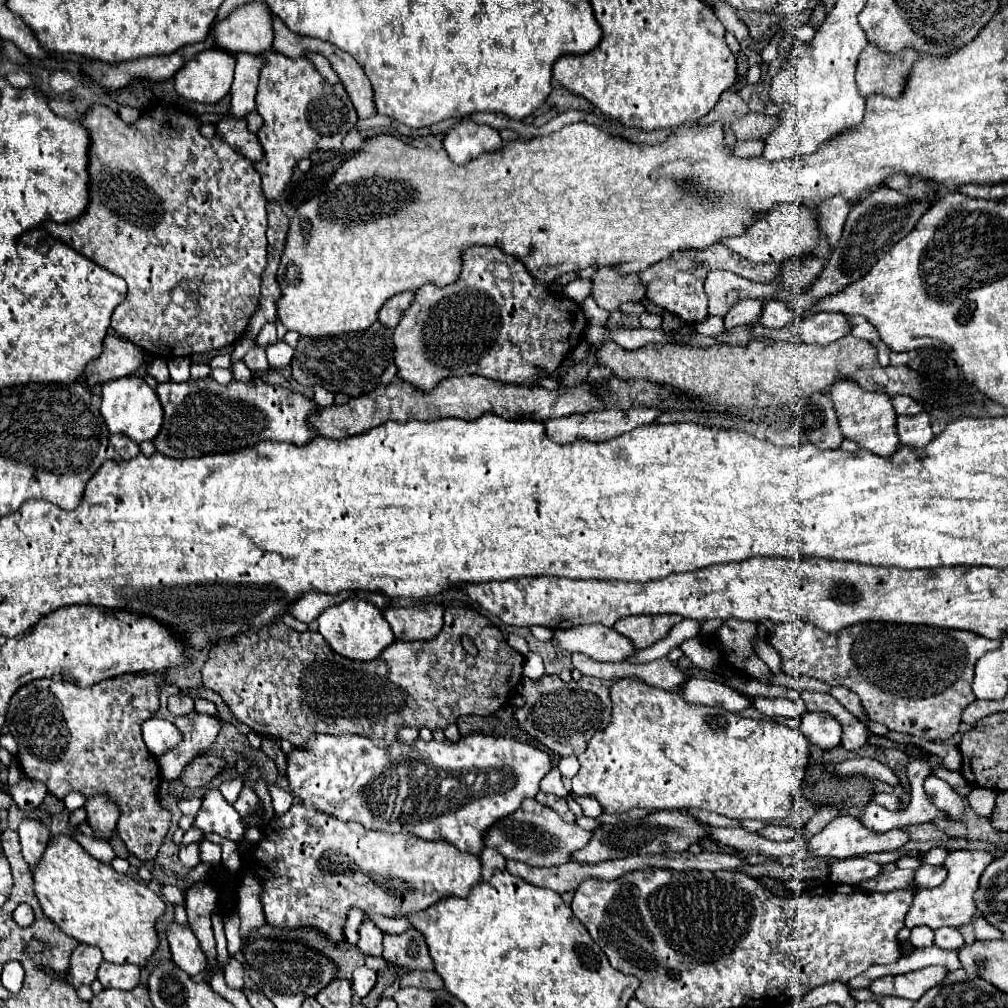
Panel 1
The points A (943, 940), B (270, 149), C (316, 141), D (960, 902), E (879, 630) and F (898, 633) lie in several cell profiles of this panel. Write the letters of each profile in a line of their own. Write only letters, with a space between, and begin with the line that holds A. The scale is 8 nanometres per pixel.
A
B C
D
E F

